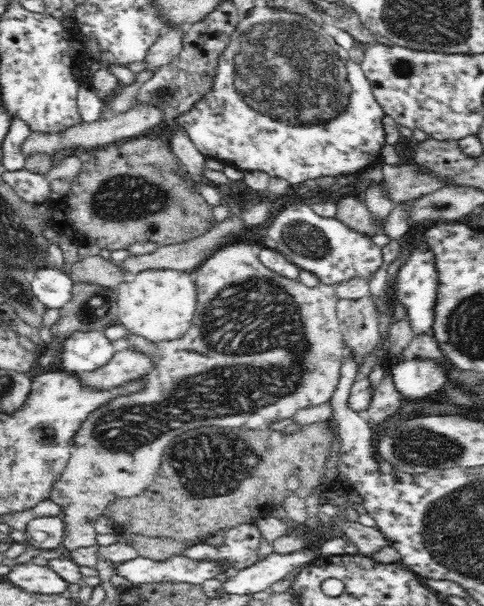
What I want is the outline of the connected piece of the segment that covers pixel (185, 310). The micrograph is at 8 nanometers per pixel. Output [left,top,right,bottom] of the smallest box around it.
[117,271,197,342]

